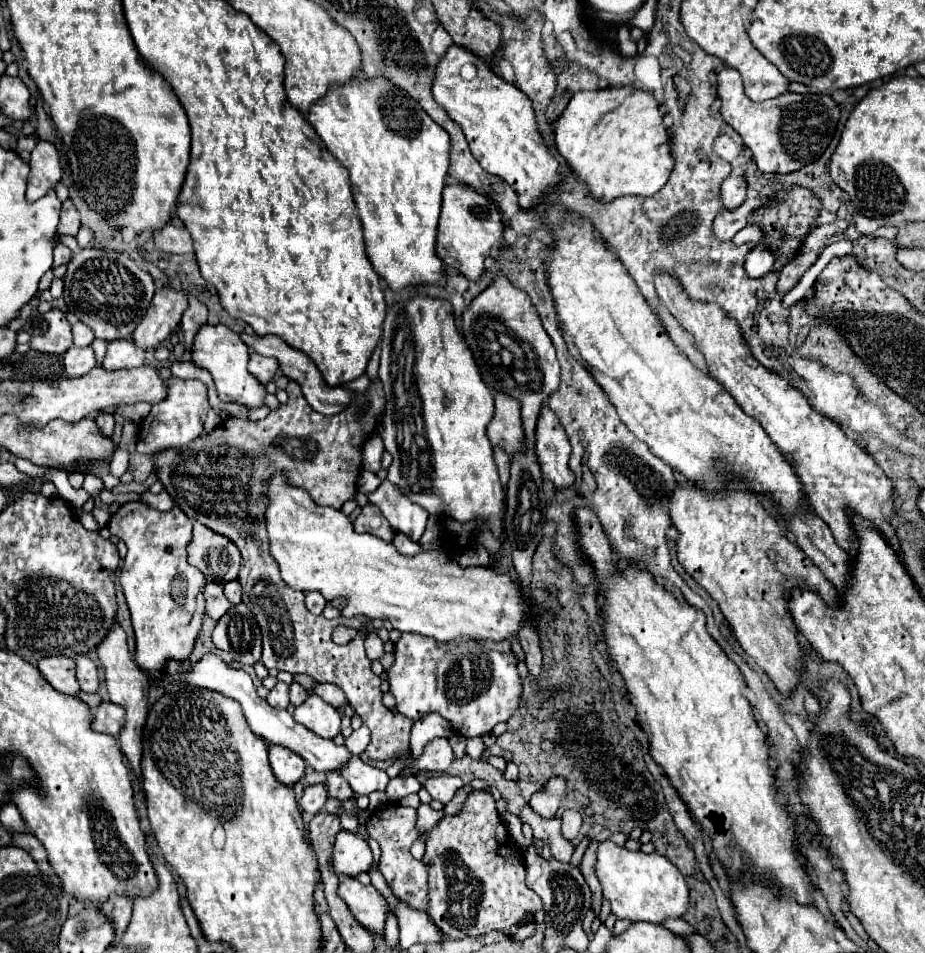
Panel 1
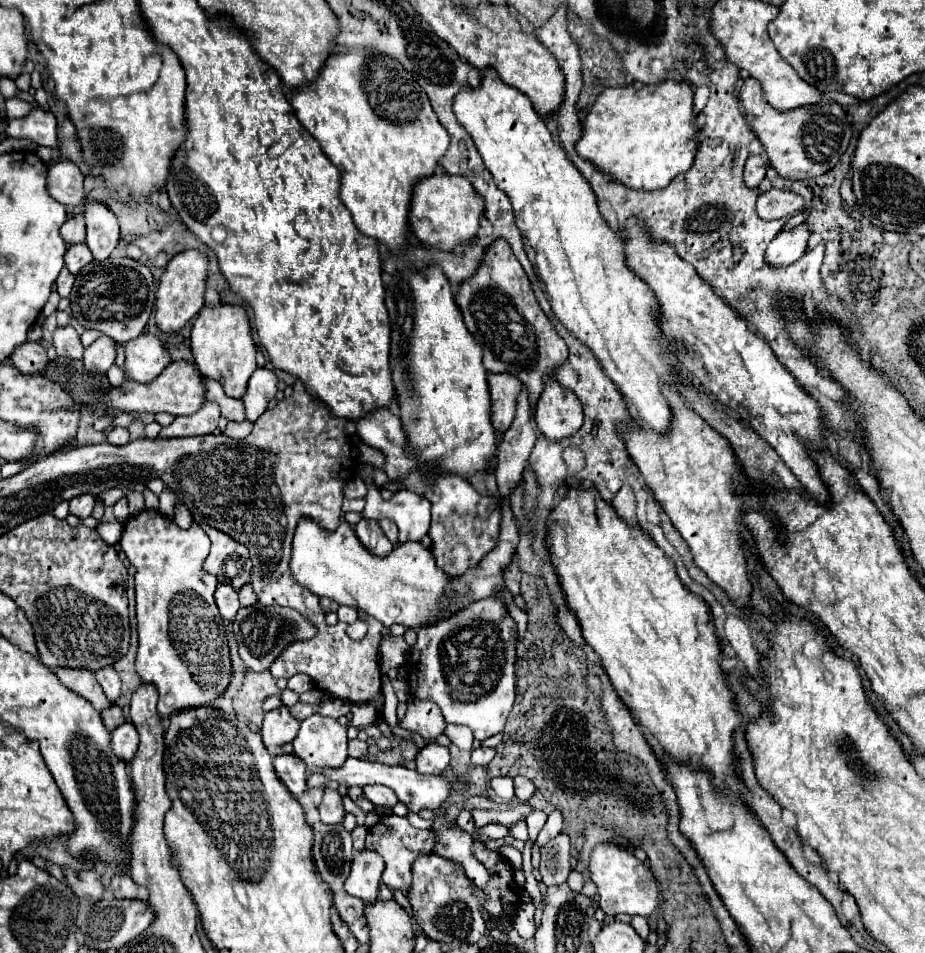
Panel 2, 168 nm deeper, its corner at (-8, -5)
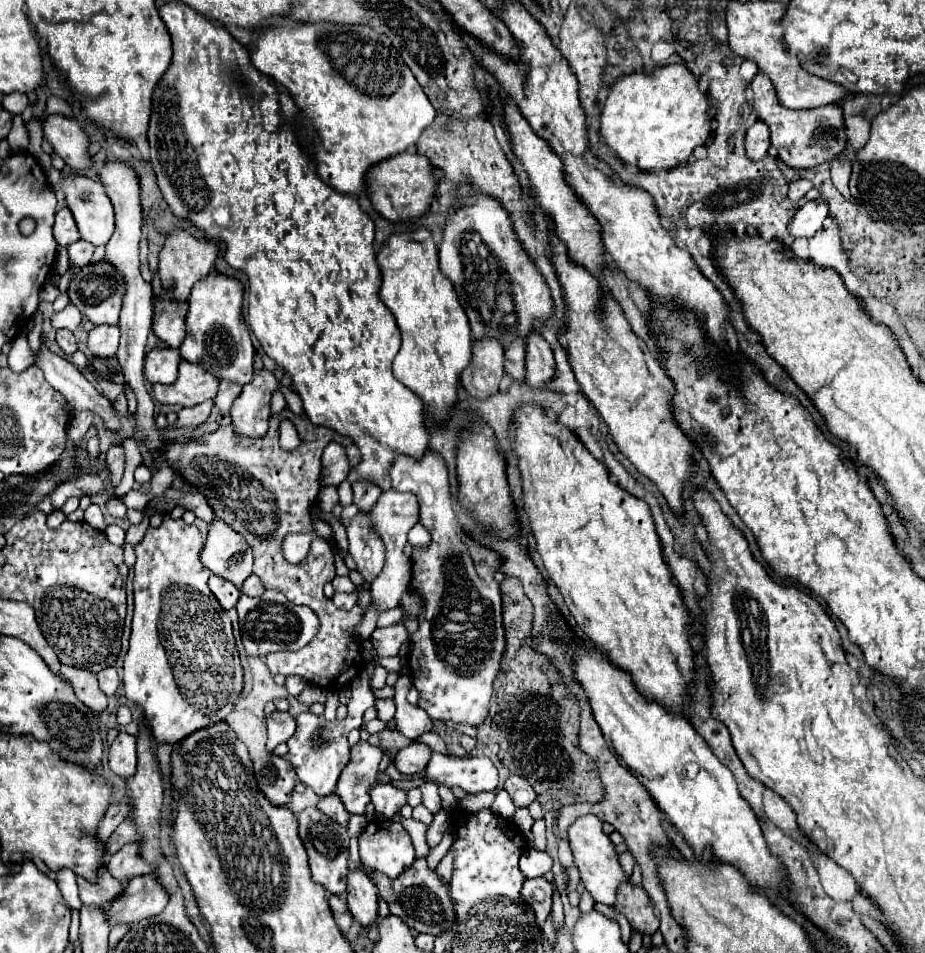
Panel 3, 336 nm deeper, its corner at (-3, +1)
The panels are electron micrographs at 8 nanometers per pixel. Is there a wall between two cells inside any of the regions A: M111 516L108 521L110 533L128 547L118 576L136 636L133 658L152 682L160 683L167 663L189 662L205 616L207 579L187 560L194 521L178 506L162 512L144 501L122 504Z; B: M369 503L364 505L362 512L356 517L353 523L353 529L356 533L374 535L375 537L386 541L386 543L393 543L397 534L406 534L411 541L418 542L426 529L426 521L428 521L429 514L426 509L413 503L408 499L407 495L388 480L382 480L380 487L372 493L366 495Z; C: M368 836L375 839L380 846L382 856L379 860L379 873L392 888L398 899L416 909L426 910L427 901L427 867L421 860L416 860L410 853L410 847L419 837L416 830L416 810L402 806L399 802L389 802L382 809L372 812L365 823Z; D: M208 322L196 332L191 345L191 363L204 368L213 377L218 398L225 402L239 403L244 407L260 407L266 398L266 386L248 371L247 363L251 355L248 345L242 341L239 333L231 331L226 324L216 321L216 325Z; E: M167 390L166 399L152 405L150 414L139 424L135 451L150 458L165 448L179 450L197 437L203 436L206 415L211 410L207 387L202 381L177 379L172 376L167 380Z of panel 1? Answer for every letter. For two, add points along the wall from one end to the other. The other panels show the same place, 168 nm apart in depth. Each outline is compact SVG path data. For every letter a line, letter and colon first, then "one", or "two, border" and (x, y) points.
A: one
B: two, border (369, 501), (380, 511), (396, 534)
C: one
D: one
E: one

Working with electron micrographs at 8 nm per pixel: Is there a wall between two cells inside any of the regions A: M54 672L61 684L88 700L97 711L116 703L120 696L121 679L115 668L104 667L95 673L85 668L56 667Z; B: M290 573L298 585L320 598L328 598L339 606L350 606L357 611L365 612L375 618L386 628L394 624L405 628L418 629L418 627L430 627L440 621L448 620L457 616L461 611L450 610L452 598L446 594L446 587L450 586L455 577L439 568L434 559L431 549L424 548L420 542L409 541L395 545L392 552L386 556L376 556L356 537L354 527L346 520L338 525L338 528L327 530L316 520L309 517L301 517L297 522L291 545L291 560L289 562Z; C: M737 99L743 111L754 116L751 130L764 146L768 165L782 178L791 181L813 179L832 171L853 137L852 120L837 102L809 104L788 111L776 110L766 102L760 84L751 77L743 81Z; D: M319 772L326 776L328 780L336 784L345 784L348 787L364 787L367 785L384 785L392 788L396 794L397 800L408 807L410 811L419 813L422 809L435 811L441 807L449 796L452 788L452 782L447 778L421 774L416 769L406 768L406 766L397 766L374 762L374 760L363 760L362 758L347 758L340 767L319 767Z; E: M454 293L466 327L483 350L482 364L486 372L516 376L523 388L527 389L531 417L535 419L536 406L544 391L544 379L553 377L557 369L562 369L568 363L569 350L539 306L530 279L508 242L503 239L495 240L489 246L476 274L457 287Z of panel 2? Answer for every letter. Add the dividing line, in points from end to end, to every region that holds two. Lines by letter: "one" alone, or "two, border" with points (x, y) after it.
A: two, border (95, 673), (94, 677), (97, 683), (105, 697), (111, 702)
B: one
C: one
D: one
E: one

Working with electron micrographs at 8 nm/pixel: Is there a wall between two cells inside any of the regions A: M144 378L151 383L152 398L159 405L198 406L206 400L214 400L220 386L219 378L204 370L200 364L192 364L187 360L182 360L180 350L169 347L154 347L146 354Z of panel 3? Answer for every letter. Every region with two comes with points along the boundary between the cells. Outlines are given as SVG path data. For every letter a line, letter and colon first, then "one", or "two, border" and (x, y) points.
A: two, border (181, 358), (174, 381), (168, 384), (151, 384)

